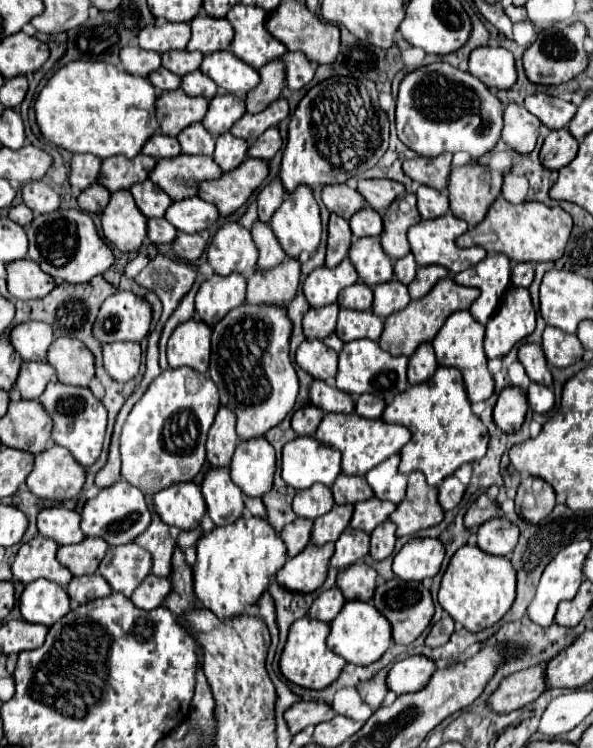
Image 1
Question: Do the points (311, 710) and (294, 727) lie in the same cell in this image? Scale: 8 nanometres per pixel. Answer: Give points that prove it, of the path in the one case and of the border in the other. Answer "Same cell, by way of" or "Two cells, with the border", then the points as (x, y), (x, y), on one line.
Same cell, by way of (304, 721)

